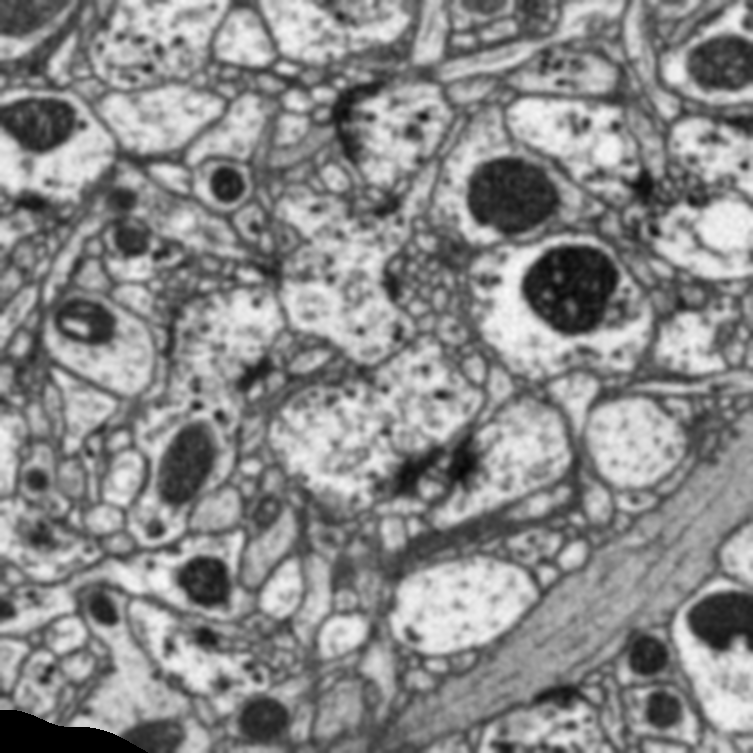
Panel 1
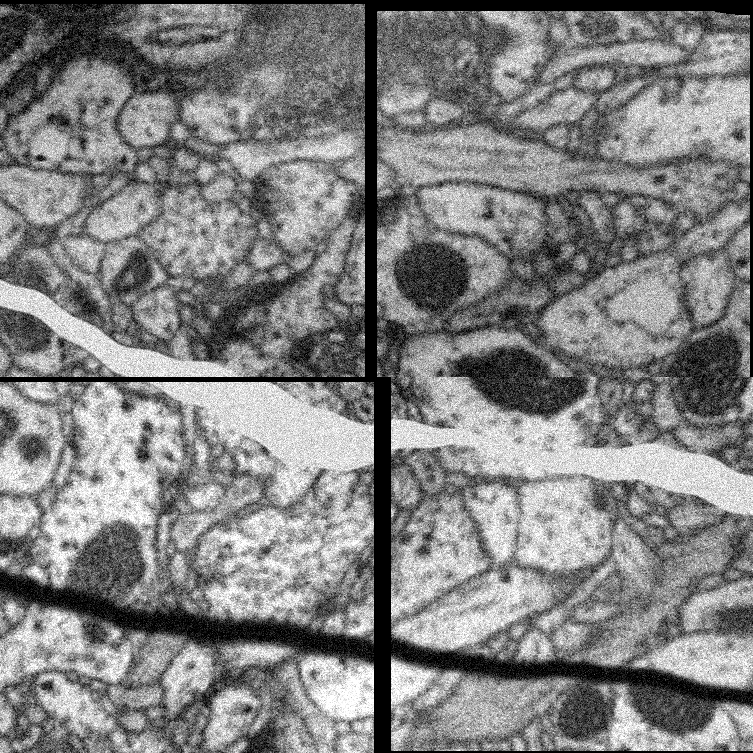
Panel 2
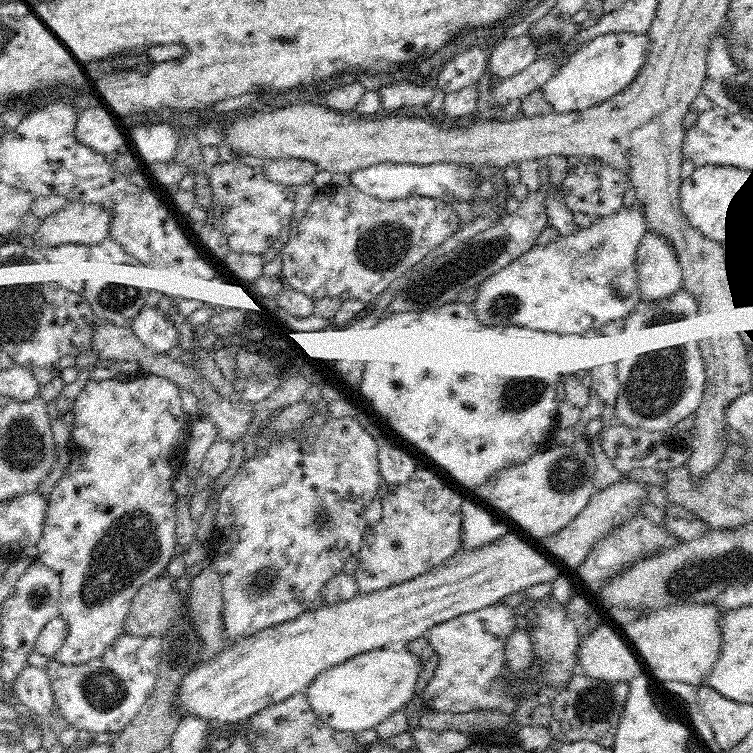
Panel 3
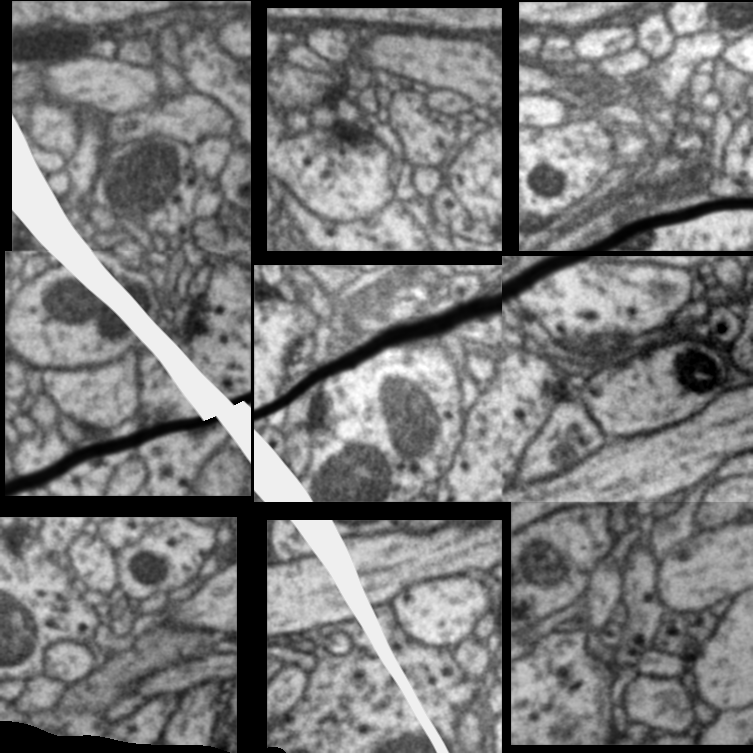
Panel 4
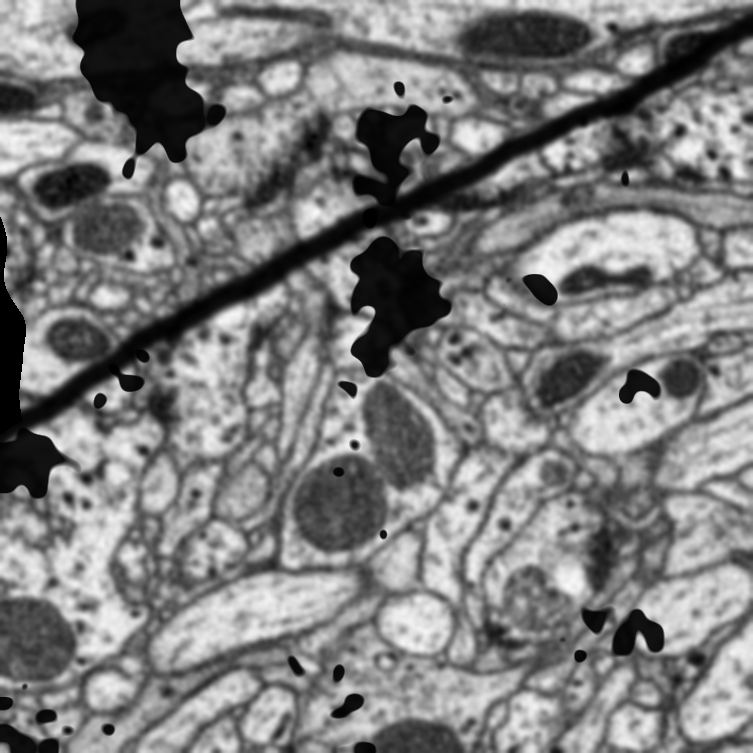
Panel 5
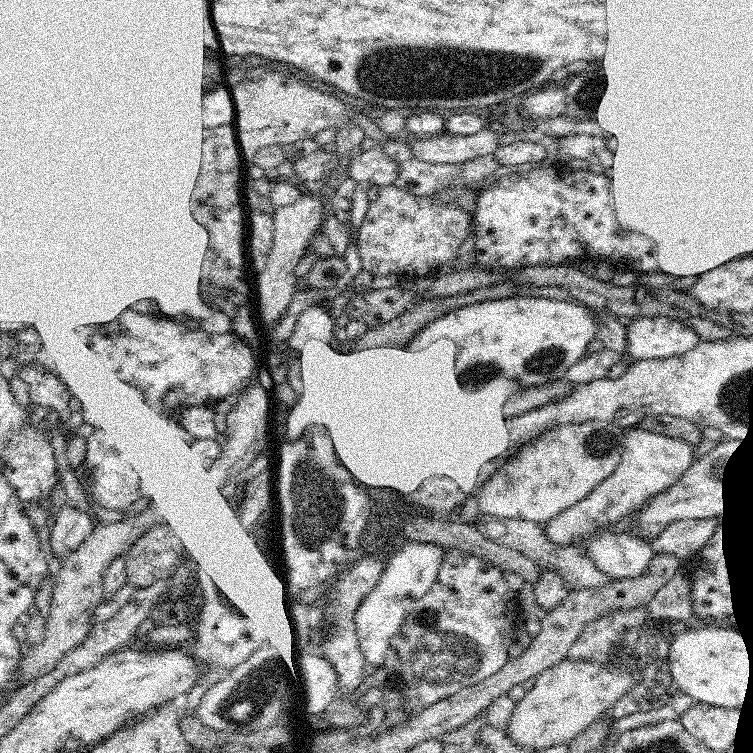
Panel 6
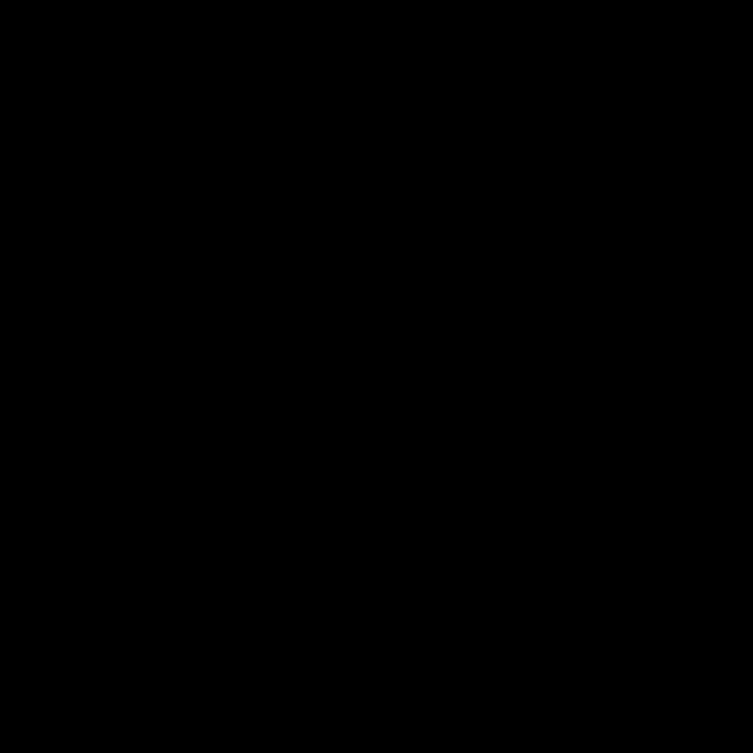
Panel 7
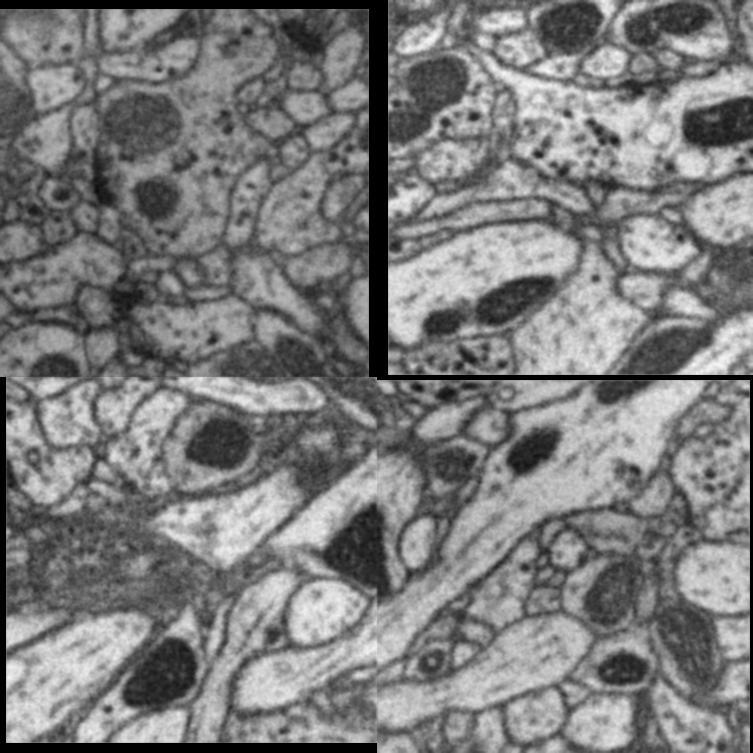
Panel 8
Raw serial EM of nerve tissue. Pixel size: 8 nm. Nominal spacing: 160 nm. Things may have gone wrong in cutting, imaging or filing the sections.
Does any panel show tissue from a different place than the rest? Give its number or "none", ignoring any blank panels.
none

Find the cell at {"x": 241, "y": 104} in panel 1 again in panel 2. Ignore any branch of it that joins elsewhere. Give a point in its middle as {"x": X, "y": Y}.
{"x": 123, "y": 216}

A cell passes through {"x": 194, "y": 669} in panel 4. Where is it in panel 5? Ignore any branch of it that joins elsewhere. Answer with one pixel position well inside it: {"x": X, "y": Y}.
{"x": 277, "y": 674}

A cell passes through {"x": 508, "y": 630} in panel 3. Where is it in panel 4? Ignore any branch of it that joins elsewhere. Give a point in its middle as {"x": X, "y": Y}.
{"x": 544, "y": 566}

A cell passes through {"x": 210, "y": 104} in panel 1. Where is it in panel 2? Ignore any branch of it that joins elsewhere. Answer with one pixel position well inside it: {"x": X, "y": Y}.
{"x": 45, "y": 198}

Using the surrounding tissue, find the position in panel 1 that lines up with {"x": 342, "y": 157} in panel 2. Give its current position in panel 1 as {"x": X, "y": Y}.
{"x": 424, "y": 84}

